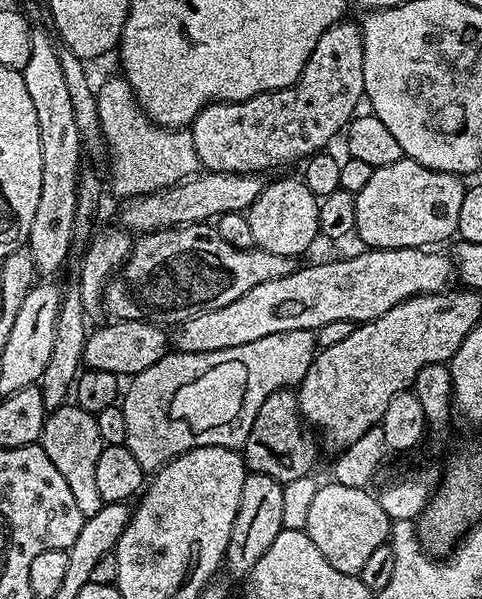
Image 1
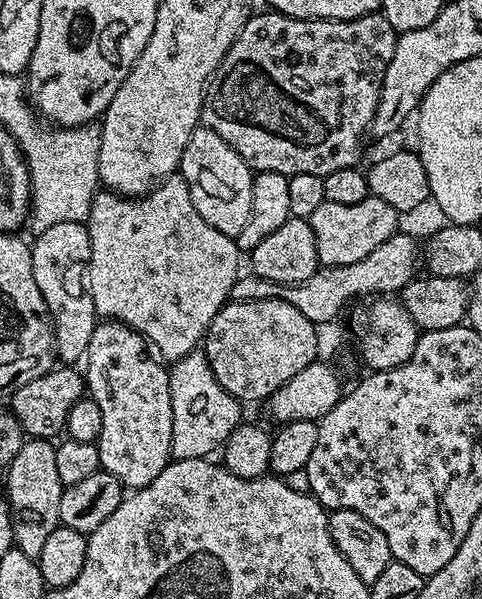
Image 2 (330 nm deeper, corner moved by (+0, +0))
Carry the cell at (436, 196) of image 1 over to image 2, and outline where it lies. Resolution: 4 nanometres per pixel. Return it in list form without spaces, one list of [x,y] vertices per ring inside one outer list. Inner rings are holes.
[[[371,194],[362,198],[362,202],[354,202],[354,206],[345,206],[339,202],[324,200],[322,206],[318,206],[318,210],[314,210],[310,219],[314,238],[318,242],[318,258],[321,265],[326,268],[350,266],[350,262],[359,262],[361,258],[366,258],[366,254],[371,254],[376,247],[382,246],[382,242],[386,242],[386,238],[395,236],[398,231],[398,225],[396,225],[398,213],[394,210],[394,206],[390,206],[390,202],[382,202],[382,198]]]

